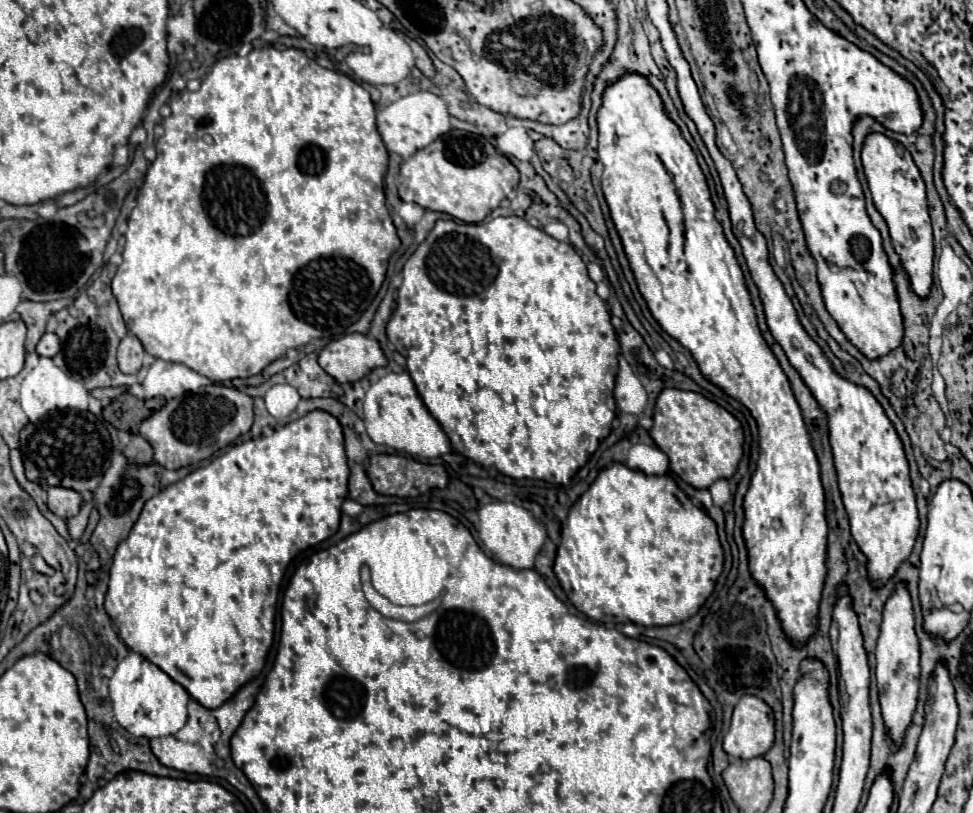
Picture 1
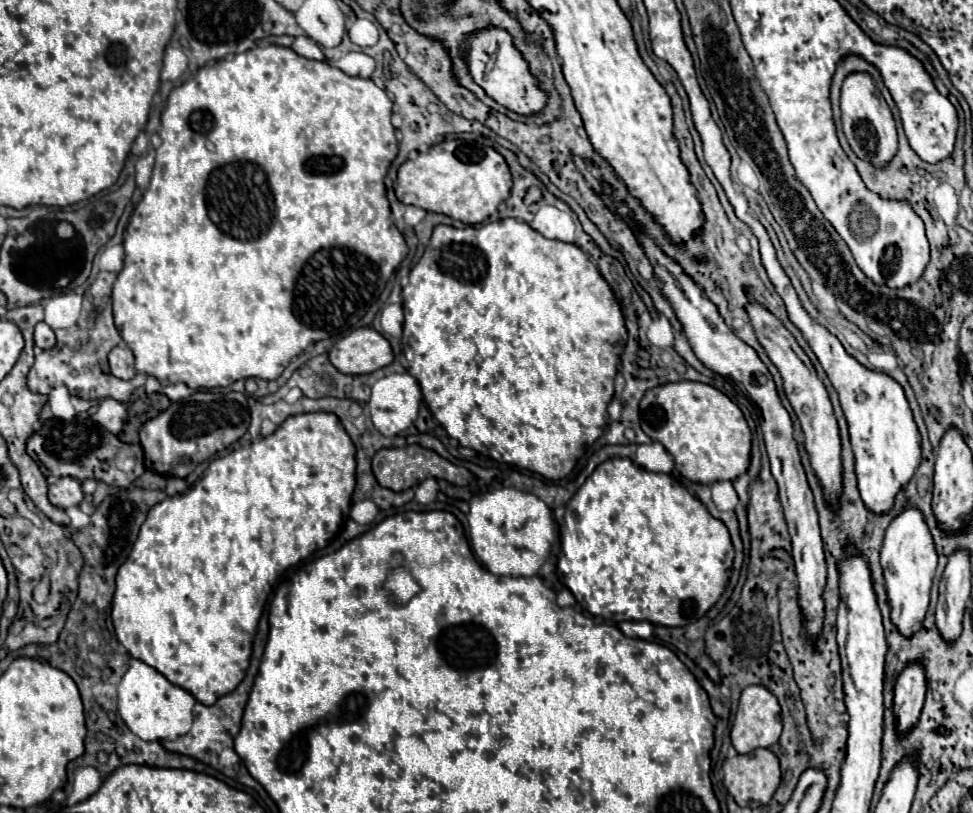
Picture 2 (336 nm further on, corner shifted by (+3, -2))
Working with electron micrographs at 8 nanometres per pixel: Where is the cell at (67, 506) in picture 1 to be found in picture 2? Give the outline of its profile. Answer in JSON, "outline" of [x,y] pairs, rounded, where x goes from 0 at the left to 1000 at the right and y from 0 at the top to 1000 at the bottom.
{"outline":[[[62,588],[58,595],[51,598],[49,603],[49,613],[55,622],[60,625],[72,625],[72,622],[80,622],[86,613],[82,593],[78,588]]]}

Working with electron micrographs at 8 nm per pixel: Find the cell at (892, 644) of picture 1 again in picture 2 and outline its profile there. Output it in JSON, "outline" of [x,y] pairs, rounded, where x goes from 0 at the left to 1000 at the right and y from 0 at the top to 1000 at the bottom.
{"outline":[[[931,622],[915,642],[915,647],[911,649],[906,677],[904,677],[904,691],[906,691],[906,701],[911,711],[913,740],[917,745],[917,765],[923,770],[923,775],[929,782],[933,782],[946,772],[946,765],[952,755],[956,721],[958,721],[962,694],[964,694],[960,662],[954,652],[954,645],[950,642],[950,632],[943,625]]]}

